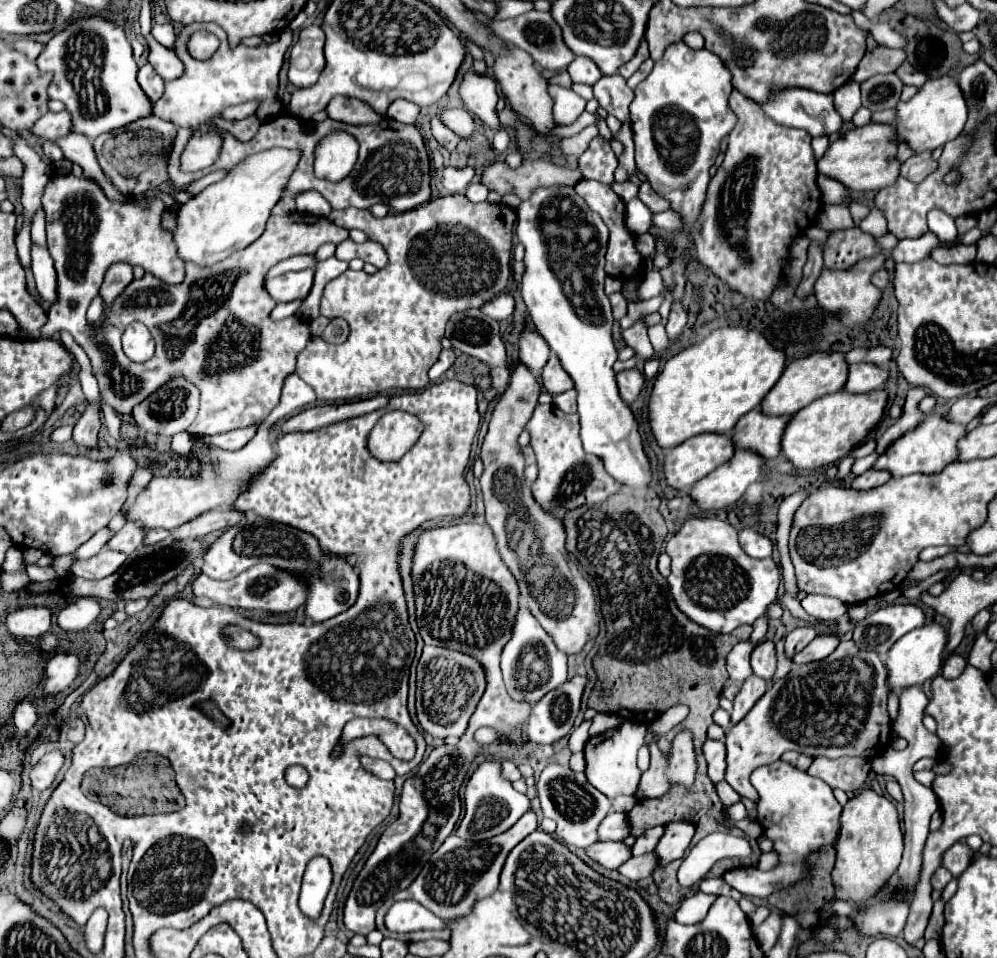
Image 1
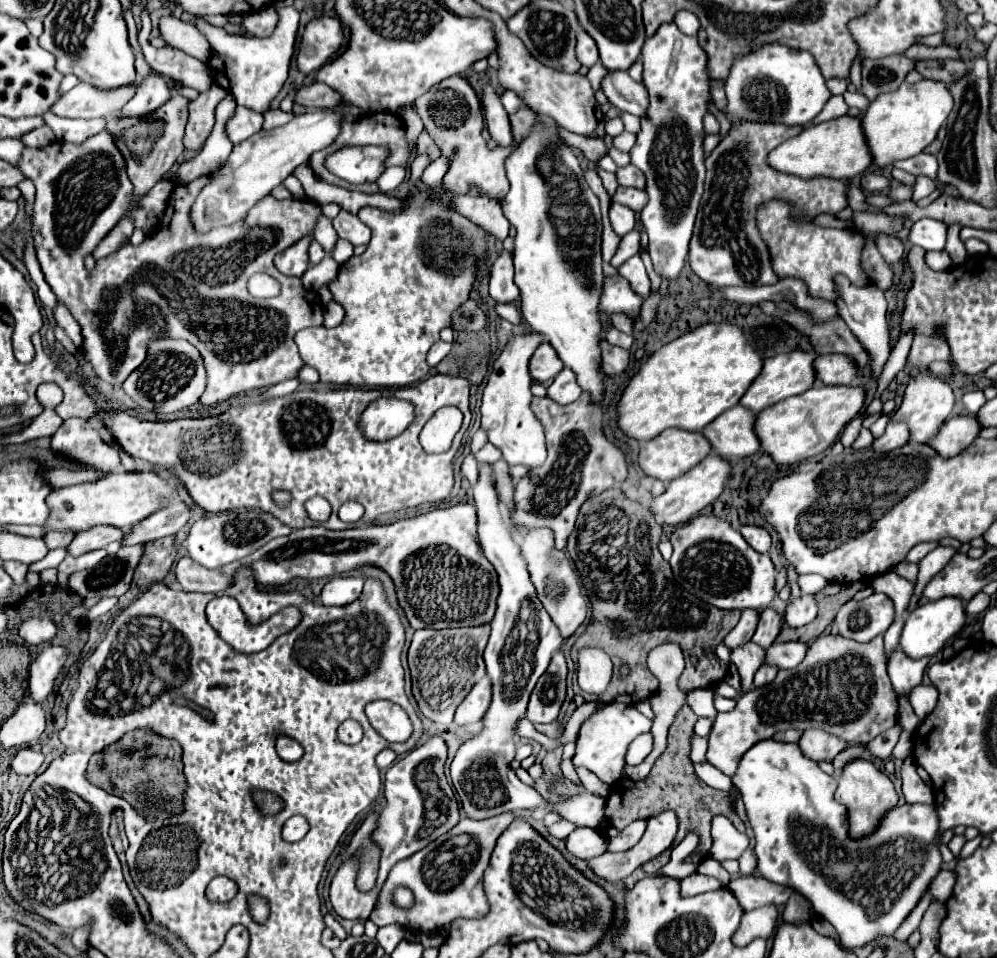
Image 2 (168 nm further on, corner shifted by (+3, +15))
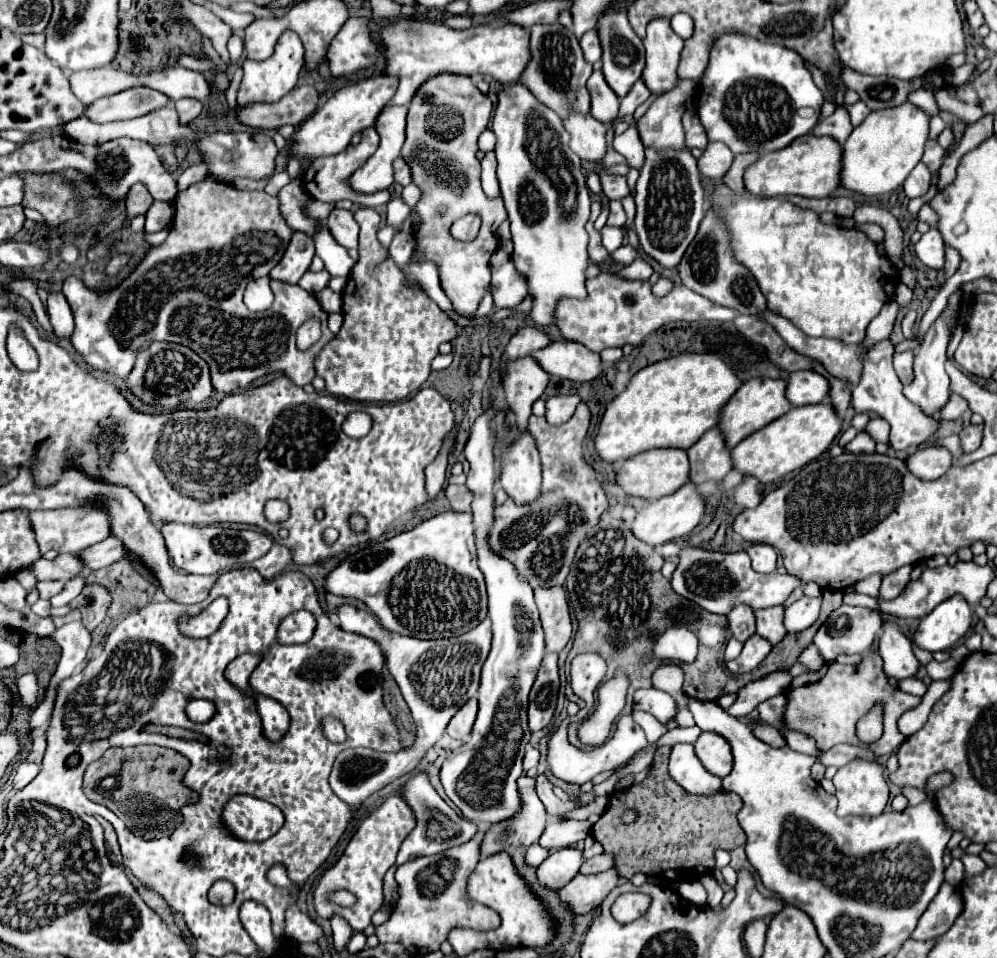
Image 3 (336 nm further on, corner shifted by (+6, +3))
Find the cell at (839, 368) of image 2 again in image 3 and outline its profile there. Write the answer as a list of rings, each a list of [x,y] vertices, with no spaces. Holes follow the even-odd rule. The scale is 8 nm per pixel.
[[[803,370],[803,372],[793,372],[787,380],[787,400],[793,406],[803,406],[803,404],[819,404],[827,400],[827,378]]]

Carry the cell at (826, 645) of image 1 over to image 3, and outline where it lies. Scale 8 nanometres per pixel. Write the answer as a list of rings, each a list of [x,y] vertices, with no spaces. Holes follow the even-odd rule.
[[[777,670],[759,680],[753,680],[737,692],[737,700],[733,702],[733,706],[727,712],[735,718],[745,718],[747,714],[751,714],[755,710],[755,706],[759,702],[763,702],[771,696],[783,694],[789,688],[791,680],[793,680],[793,676],[789,670]]]

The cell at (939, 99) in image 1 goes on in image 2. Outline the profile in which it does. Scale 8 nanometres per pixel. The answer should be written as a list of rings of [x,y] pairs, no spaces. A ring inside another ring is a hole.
[[[920,80],[916,84],[904,82],[902,88],[872,100],[860,120],[872,154],[872,166],[880,170],[892,168],[896,160],[906,160],[920,154],[936,138],[938,128],[946,122],[952,106],[954,102],[946,84],[934,84],[932,80]]]

